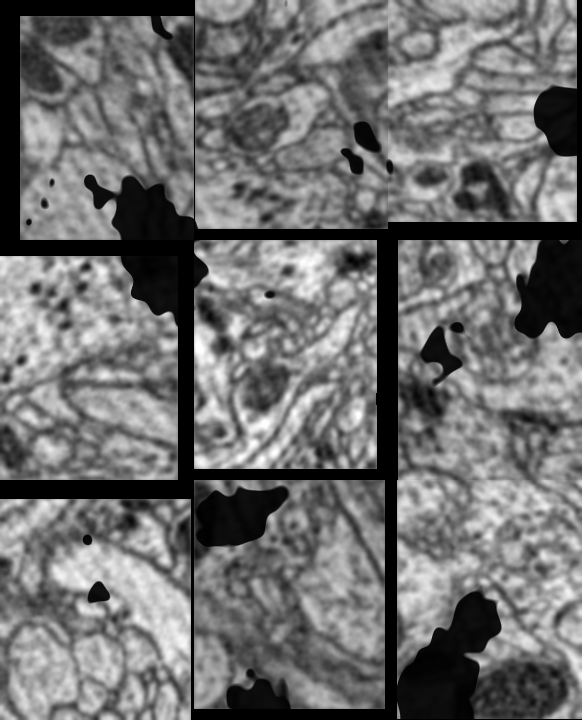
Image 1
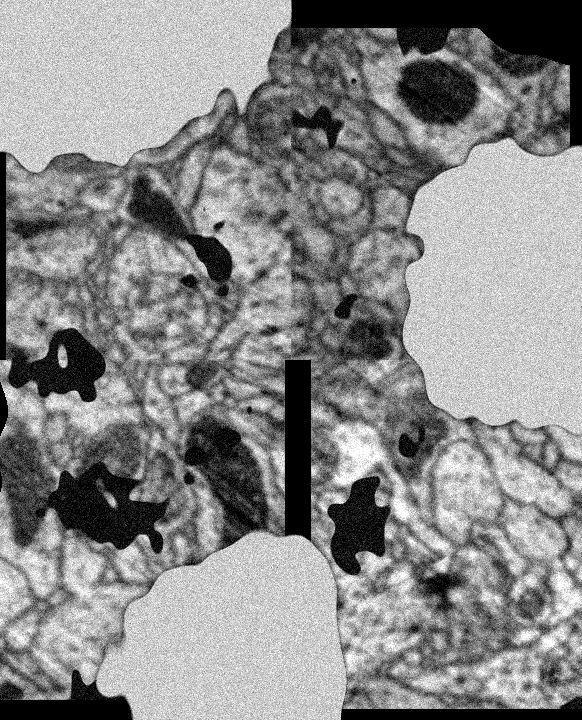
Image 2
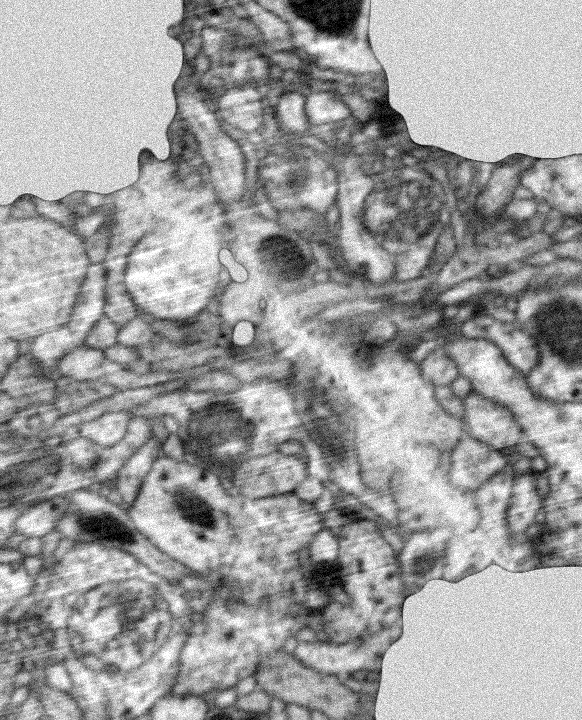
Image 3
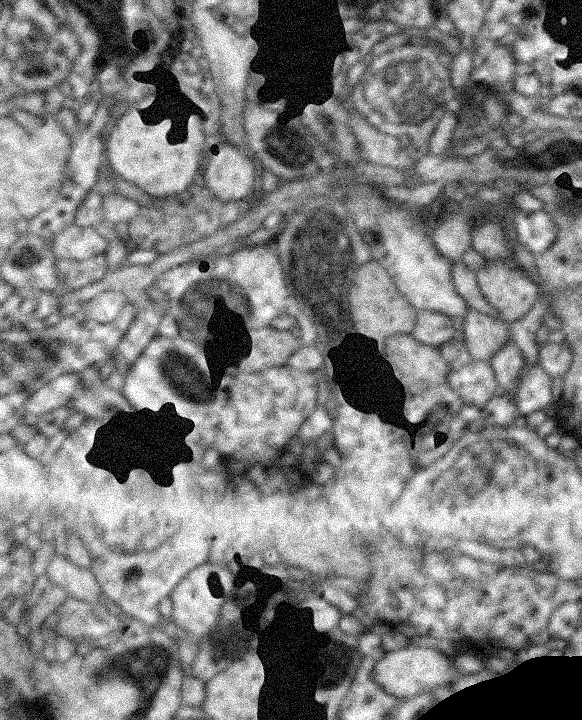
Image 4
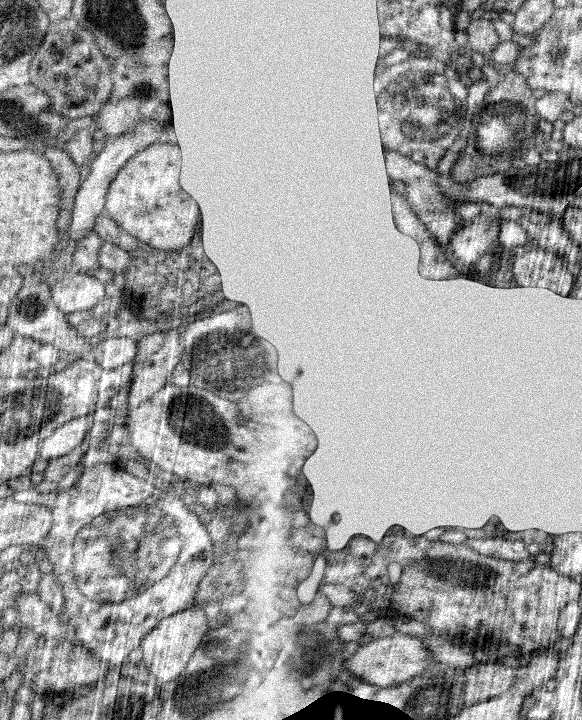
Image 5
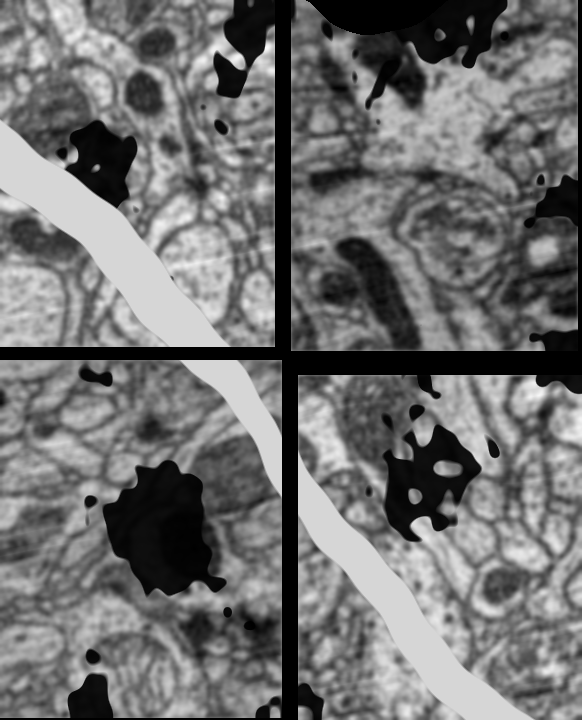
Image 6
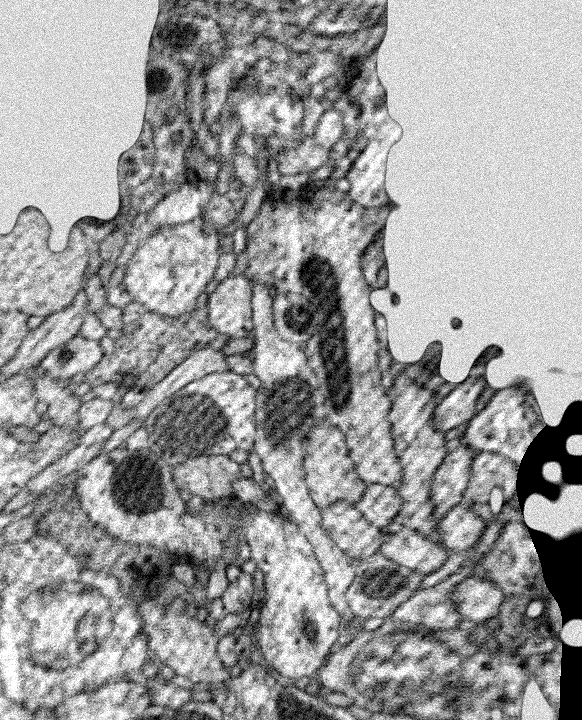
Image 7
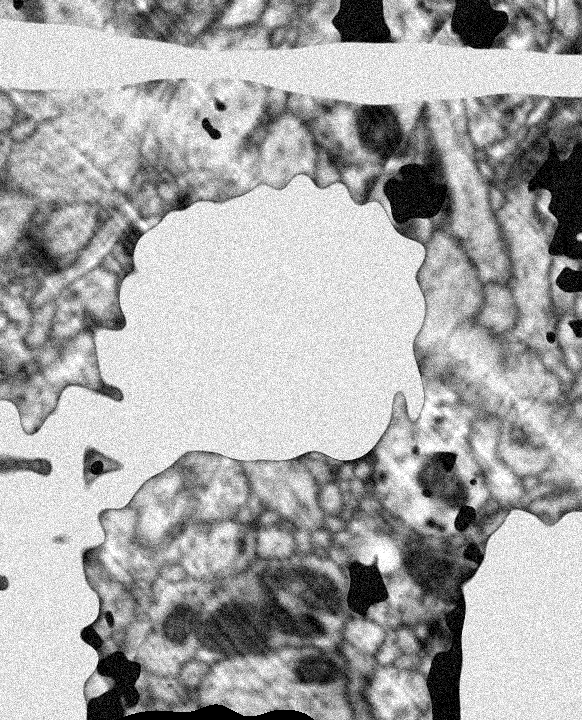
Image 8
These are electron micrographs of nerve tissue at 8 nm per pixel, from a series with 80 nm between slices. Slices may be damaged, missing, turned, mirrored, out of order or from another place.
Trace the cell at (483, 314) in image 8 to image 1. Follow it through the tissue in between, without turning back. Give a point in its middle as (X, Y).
(93, 699)

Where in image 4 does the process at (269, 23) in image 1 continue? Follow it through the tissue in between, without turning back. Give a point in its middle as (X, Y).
(229, 173)

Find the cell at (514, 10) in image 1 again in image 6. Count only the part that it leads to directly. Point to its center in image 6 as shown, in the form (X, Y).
(10, 317)

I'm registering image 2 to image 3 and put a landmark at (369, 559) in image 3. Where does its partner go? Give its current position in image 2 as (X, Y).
(480, 582)

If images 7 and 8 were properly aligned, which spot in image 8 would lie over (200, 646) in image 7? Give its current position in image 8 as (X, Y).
(306, 492)

